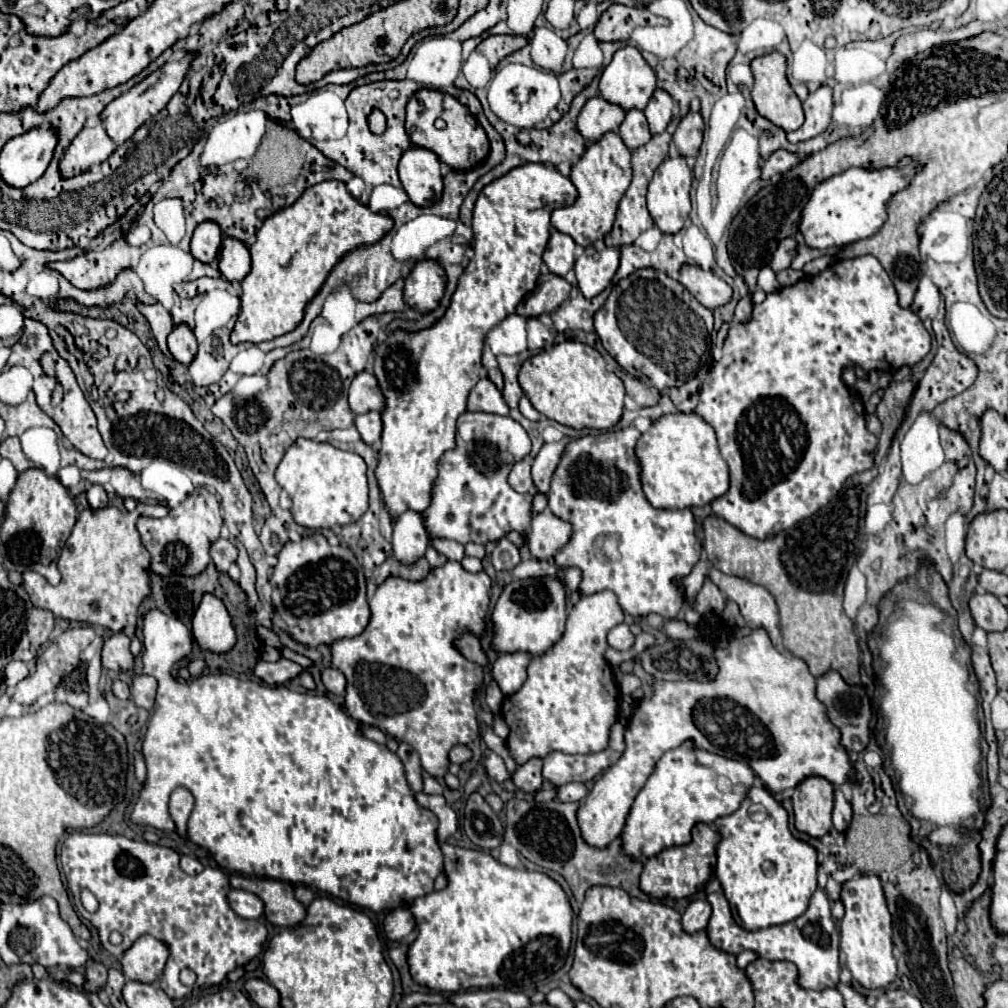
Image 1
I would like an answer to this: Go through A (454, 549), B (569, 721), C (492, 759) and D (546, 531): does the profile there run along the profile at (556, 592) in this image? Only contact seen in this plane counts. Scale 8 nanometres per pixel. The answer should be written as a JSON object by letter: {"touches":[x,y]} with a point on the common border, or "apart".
{"A":"apart","B":{"touches":[559,639]},"C":"apart","D":"apart"}

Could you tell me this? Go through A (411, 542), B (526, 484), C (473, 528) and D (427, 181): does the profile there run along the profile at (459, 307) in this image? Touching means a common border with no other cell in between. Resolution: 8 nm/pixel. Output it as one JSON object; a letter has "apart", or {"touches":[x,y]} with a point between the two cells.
{"A":{"touches":[407,510]},"B":"apart","C":{"touches":[435,477]},"D":"apart"}

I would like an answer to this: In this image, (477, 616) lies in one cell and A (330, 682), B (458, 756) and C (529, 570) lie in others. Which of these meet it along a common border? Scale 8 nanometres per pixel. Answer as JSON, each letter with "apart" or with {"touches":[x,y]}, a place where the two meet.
{"A":{"touches":[343,676]},"B":{"touches":[450,750]},"C":"apart"}

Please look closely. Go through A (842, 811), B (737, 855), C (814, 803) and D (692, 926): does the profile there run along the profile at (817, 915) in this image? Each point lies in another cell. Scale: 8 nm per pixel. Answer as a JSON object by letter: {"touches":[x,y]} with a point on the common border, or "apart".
{"A":"apart","B":{"touches":[769,925]},"C":"apart","D":{"touches":[711,911]}}

